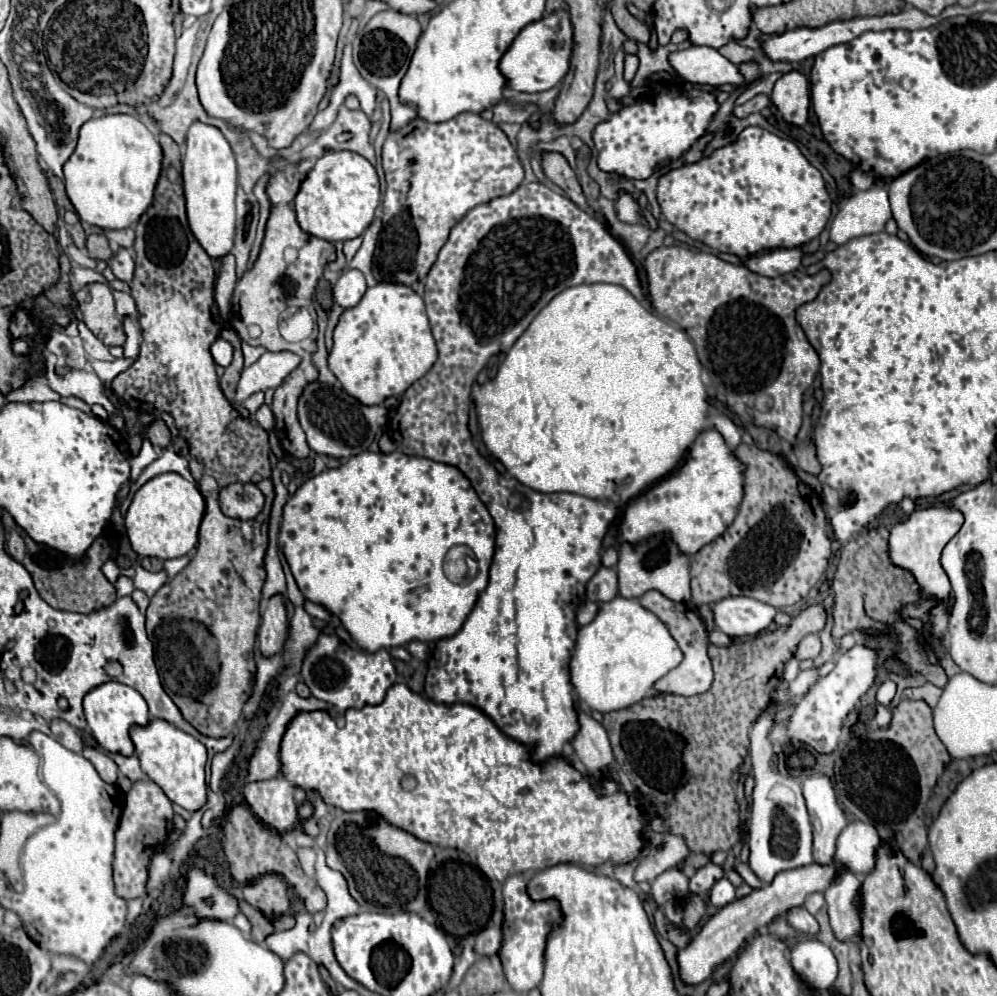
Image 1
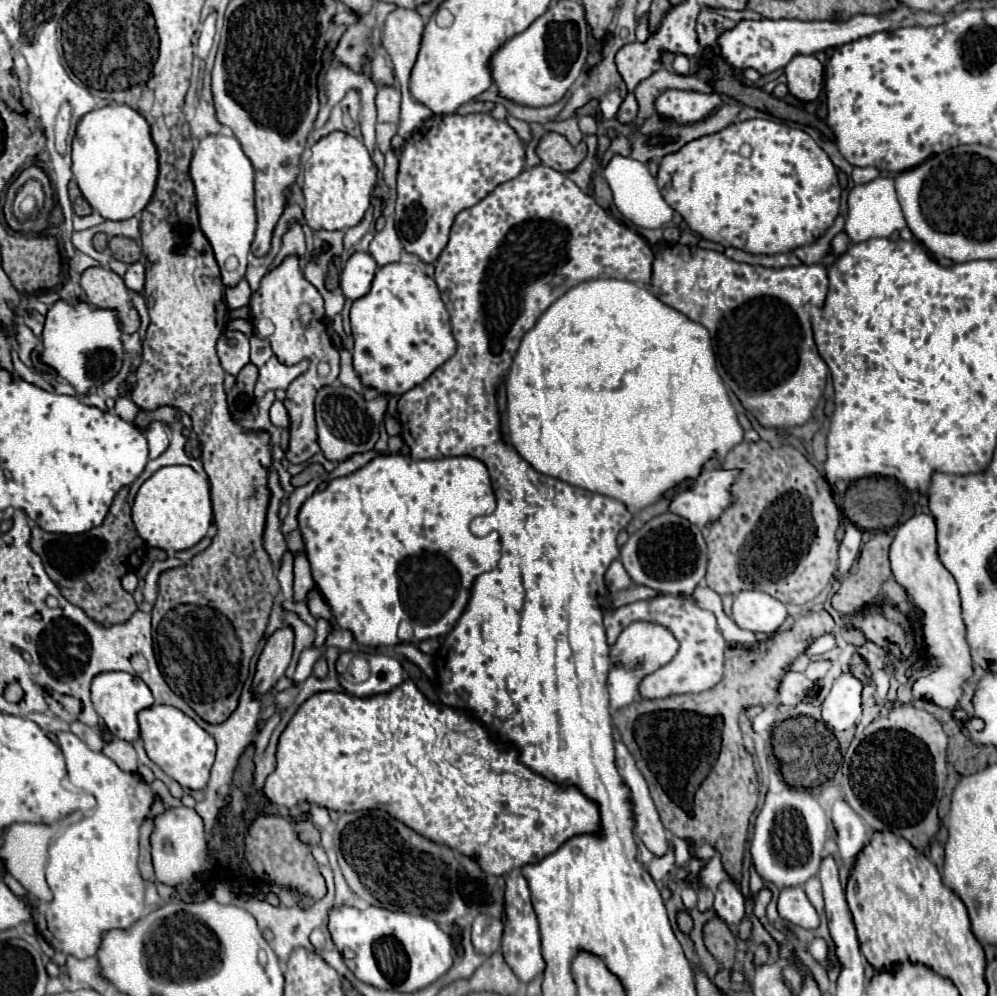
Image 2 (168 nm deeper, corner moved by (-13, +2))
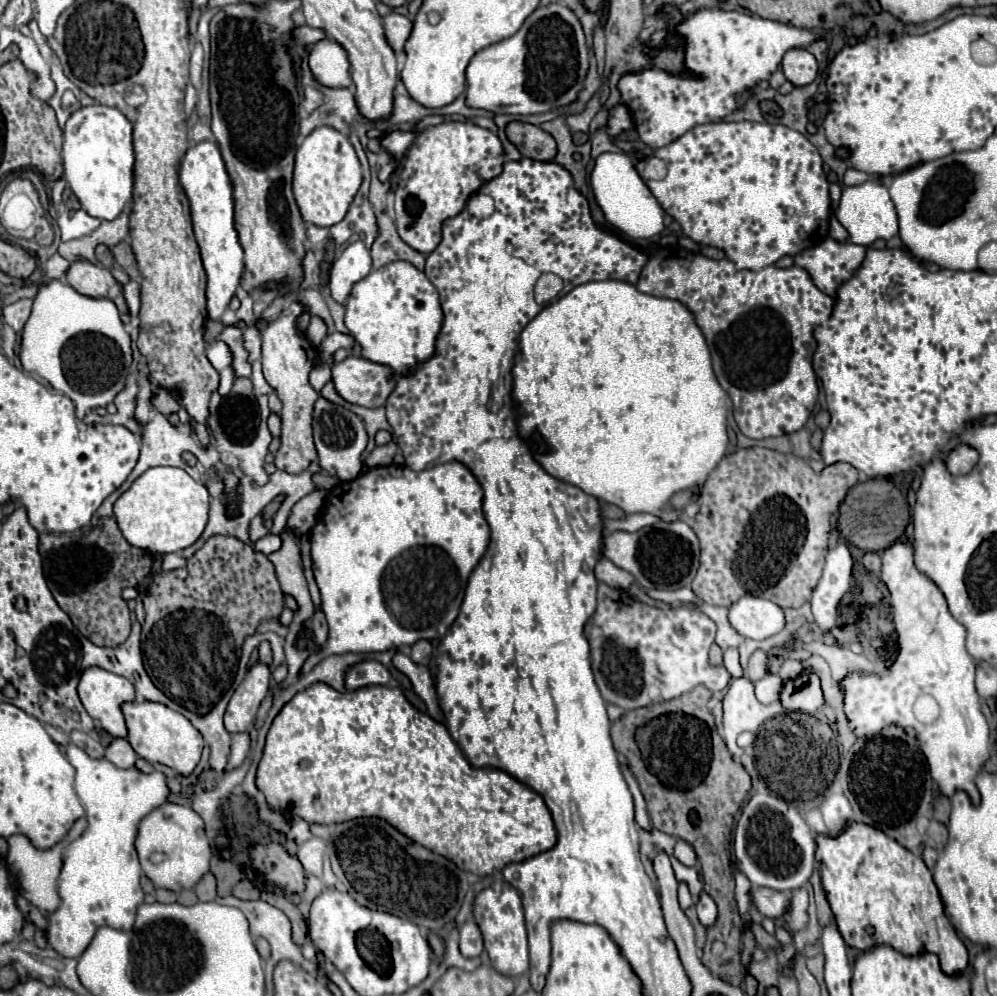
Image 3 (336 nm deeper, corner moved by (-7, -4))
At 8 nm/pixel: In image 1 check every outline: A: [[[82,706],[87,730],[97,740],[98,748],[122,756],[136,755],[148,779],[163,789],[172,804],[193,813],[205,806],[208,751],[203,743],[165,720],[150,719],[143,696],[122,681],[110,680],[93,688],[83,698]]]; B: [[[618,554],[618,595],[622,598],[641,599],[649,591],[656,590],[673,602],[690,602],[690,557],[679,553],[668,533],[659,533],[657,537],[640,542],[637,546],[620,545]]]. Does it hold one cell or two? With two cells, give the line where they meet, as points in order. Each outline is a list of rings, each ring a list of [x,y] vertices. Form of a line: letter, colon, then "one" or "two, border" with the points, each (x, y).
A: two, border (151, 719), (146, 725), (135, 725), (129, 731), (135, 754)
B: one

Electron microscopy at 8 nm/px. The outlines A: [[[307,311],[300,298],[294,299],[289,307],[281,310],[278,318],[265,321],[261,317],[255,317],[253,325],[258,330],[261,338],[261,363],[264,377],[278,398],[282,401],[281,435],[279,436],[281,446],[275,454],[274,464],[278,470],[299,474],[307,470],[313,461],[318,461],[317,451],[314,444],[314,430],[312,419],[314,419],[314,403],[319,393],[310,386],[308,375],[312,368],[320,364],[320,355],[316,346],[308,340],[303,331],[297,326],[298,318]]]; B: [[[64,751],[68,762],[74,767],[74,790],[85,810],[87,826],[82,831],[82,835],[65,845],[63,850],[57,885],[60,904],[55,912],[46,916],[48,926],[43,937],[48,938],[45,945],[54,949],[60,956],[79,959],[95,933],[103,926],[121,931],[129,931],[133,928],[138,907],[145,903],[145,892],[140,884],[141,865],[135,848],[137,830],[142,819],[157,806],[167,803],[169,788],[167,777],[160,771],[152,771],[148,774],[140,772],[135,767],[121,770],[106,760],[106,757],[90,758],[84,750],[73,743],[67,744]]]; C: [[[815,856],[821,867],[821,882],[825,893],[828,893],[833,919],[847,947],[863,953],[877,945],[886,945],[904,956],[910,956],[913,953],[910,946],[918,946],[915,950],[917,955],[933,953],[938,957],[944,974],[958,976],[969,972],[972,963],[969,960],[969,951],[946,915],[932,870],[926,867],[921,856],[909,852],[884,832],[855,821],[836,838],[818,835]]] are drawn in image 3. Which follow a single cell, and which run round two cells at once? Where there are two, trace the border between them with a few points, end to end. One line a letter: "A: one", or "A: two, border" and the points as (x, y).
A: one
B: one
C: one

